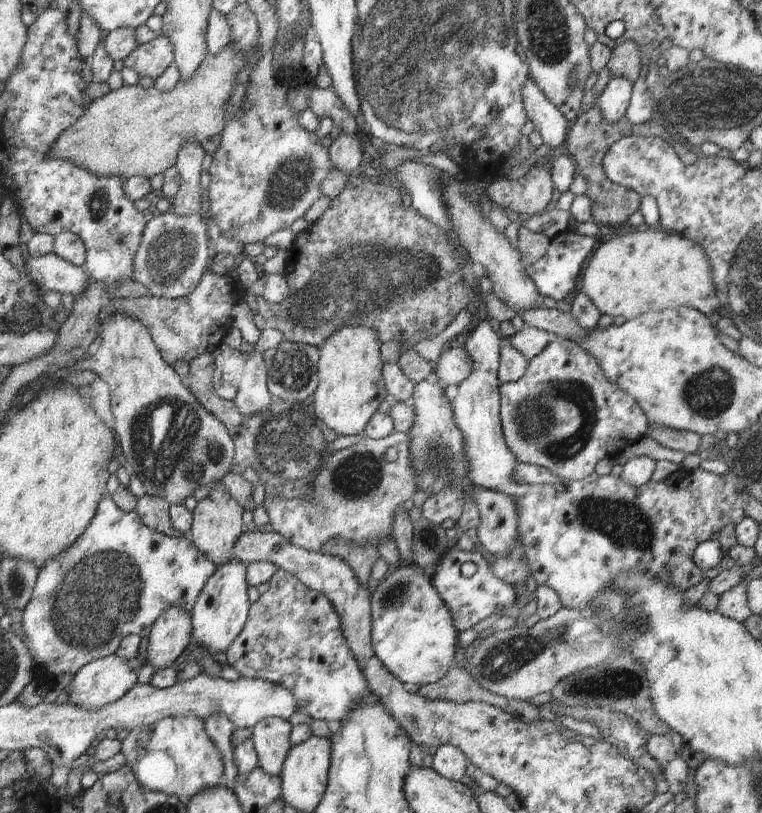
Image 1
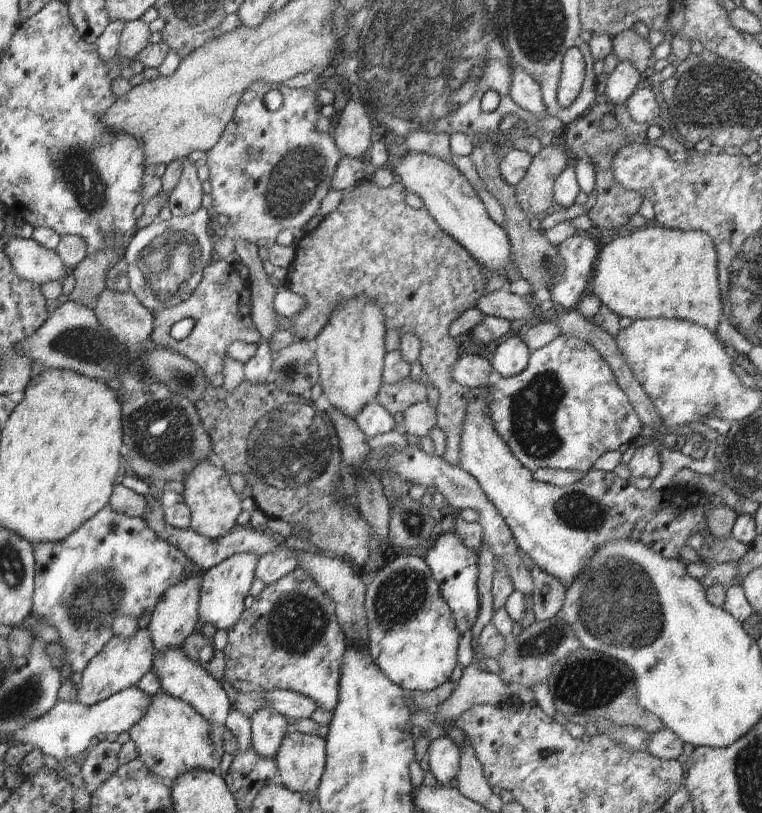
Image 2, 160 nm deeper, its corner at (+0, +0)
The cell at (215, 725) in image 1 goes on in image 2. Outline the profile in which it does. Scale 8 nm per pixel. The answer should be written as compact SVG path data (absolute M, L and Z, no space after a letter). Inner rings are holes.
M181 647L156 650L152 661L153 673L159 678L163 690L170 696L192 705L208 722L225 724L226 717L233 708L220 681L205 671L200 664L190 660Z

